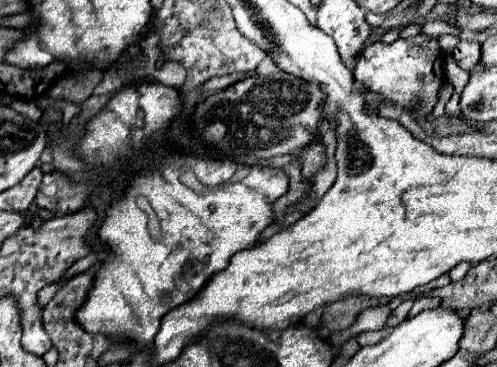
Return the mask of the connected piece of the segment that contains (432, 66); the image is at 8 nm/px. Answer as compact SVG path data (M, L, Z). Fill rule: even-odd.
M419 34L415 38L399 38L391 44L375 42L367 46L353 68L353 76L369 92L383 96L383 100L397 106L411 106L413 102L419 102L419 114L427 116L437 104L439 86L445 82L443 64L445 52L439 46L439 38Z

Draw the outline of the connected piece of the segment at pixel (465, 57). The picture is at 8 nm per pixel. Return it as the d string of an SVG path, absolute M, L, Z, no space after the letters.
M459 42L453 50L453 60L457 62L459 68L471 72L477 64L479 64L479 58L481 58L481 44L477 42Z

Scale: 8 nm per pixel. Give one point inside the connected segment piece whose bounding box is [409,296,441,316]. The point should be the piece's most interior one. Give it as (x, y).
(420, 304)

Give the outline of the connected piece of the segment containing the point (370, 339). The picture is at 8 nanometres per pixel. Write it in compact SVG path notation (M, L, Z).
M385 328L385 330L377 330L377 332L363 332L359 334L359 344L361 346L369 346L369 344L375 344L379 340L383 340L393 328Z

